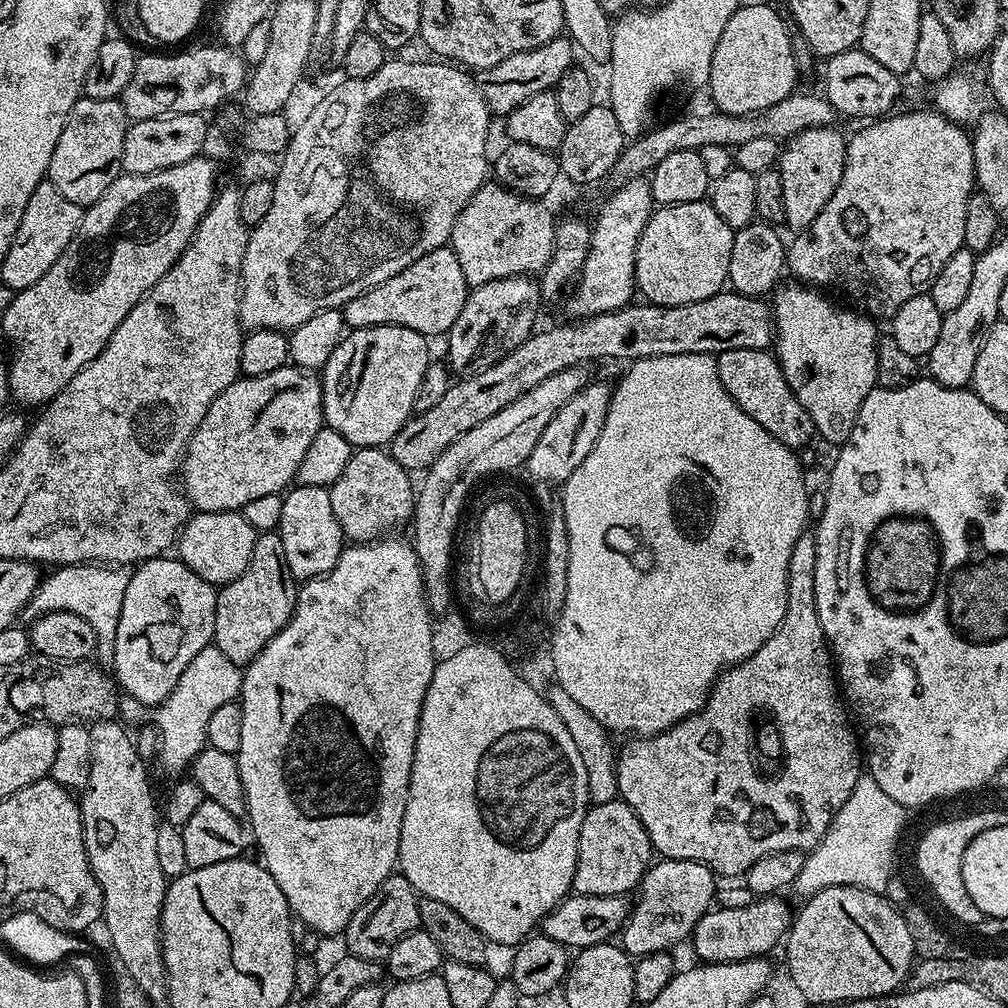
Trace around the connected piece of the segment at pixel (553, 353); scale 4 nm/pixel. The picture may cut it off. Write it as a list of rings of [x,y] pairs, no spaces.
[[[721,290],[710,298],[702,298],[702,302],[690,302],[682,306],[663,308],[661,304],[640,302],[635,306],[619,308],[613,312],[603,312],[597,316],[585,316],[571,319],[557,328],[548,328],[545,332],[537,331],[528,340],[518,345],[508,356],[501,358],[488,369],[457,379],[448,385],[445,397],[436,406],[425,412],[417,412],[404,423],[402,430],[390,442],[393,458],[406,469],[426,470],[440,457],[466,430],[474,430],[478,422],[486,422],[486,418],[498,414],[505,406],[510,406],[526,390],[534,390],[538,382],[550,378],[550,374],[558,374],[558,370],[566,370],[577,366],[588,366],[591,360],[624,360],[635,362],[649,360],[655,356],[670,354],[710,354],[716,356],[726,350],[758,350],[767,349],[773,343],[773,312],[767,299],[758,296],[743,296],[741,292]]]

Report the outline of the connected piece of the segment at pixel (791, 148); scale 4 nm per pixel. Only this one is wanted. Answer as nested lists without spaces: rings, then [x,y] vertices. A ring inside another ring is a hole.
[[[829,126],[802,130],[796,136],[791,136],[780,149],[778,171],[782,178],[782,198],[786,202],[784,224],[787,227],[796,228],[792,230],[807,230],[814,222],[814,218],[818,218],[818,214],[822,214],[822,206],[826,206],[826,202],[830,202],[830,194],[834,194],[834,190],[838,190],[838,186],[842,182],[842,170],[848,146],[846,136],[843,136],[838,129],[839,127]]]

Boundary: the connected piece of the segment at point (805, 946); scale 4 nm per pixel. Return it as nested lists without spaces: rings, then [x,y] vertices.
[[[834,886],[803,901],[804,909],[795,913],[788,929],[788,967],[786,973],[802,990],[809,1005],[836,1004],[842,1006],[851,1000],[865,1000],[890,996],[907,981],[912,971],[916,947],[912,941],[909,921],[899,916],[897,905],[879,892],[850,886]]]

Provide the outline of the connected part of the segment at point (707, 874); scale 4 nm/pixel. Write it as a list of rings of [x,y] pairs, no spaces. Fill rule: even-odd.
[[[657,859],[640,879],[628,920],[618,933],[624,951],[633,958],[641,958],[656,952],[667,953],[675,944],[683,940],[685,943],[696,923],[713,907],[717,887],[716,873],[702,862]]]

